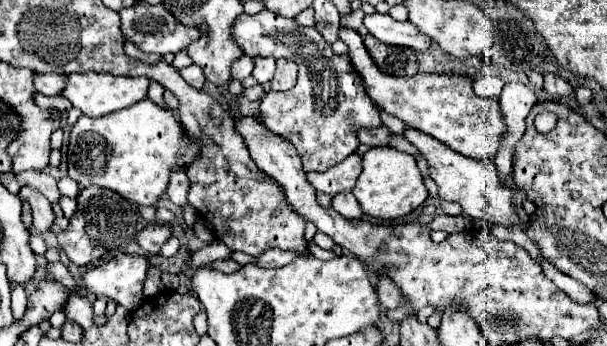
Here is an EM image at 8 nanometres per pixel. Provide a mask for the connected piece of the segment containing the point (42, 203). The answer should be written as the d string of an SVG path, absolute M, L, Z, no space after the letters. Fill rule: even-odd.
M24 186L18 196L20 196L20 198L28 198L30 206L32 206L32 214L34 214L34 228L36 228L40 234L50 232L50 228L52 228L52 224L54 224L54 220L56 220L54 212L52 212L50 200L48 200L44 194L40 194L38 190L28 188L28 186Z

